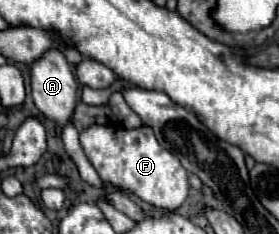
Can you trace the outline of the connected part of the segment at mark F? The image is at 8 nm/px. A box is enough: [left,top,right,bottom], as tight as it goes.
[80,126,190,210]

